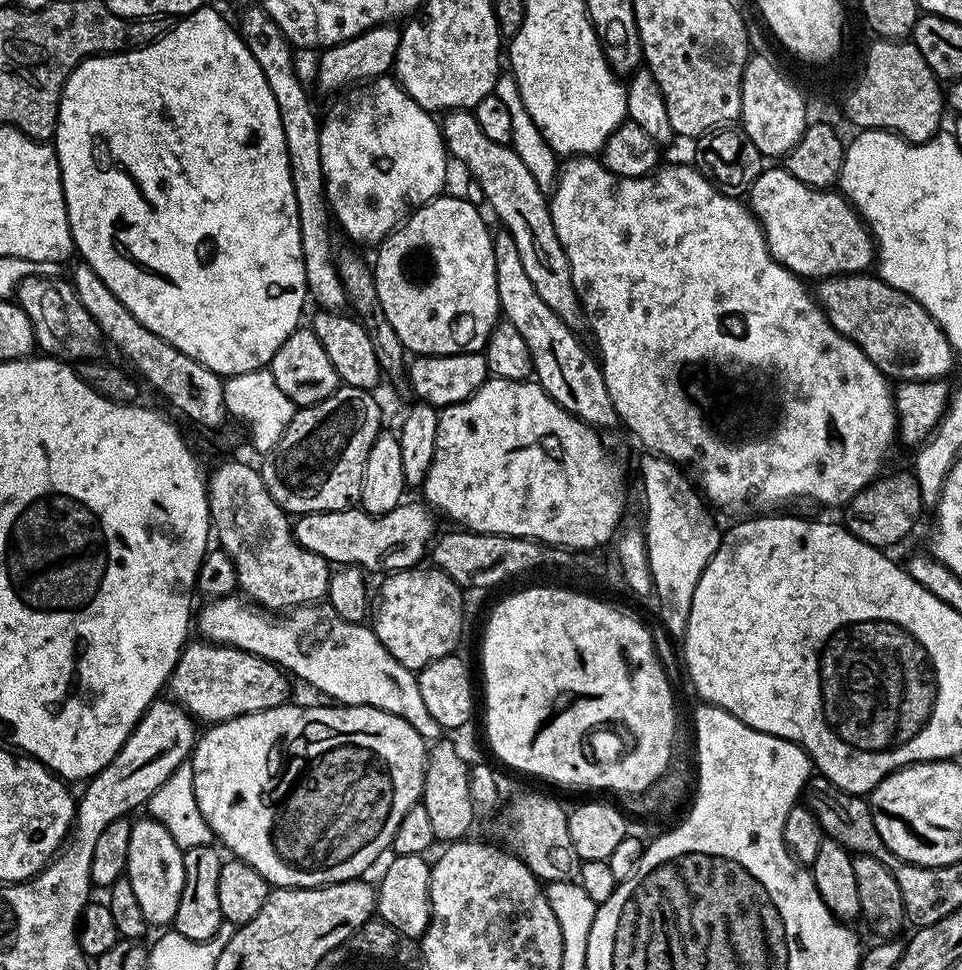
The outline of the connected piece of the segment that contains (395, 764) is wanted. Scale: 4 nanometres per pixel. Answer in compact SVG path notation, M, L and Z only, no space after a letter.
M287 702L274 709L258 710L242 714L221 724L213 724L208 733L201 735L192 750L190 763L194 778L194 798L202 818L210 826L213 837L221 840L237 860L246 862L262 874L269 885L277 888L323 888L325 884L341 884L343 880L354 880L365 875L364 871L392 847L392 839L406 814L415 804L421 803L424 794L424 765L426 742L402 718L386 710L371 708L365 704L353 704L332 709L318 709Z

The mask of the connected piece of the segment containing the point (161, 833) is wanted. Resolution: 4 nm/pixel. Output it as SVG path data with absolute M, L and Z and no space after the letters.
M151 818L143 819L132 820L130 850L126 854L126 877L134 890L146 924L168 926L178 914L178 898L182 898L182 886L186 882L184 849L176 845L174 838L170 838L170 832L159 822Z

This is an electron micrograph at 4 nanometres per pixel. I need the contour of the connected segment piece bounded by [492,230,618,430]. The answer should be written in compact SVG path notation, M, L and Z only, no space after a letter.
M500 230L495 233L492 245L494 246L494 266L496 267L496 277L498 278L498 298L500 299L500 310L503 319L510 321L513 326L522 333L522 338L526 338L526 346L530 346L530 358L532 359L532 370L535 379L538 381L544 393L550 398L554 398L554 402L558 402L558 406L562 406L571 416L577 416L579 420L584 420L587 424L592 425L597 430L605 430L604 428L617 427L618 417L614 410L614 402L610 402L610 394L606 390L606 382L604 381L604 370L600 367L597 357L584 349L584 344L579 340L577 333L566 326L566 322L562 322L562 318L558 318L558 314L554 314L554 310L550 310L550 306L546 306L546 302L542 302L542 298L538 298L538 290L534 290L534 282L530 282L530 277L526 274L526 269L522 266L522 258L518 255L518 246L514 246L514 238L508 231Z

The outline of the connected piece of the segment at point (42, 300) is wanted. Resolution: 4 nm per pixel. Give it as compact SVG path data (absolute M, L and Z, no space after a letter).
M31 276L17 284L15 303L28 316L36 335L36 348L53 360L79 362L94 360L106 348L106 341L100 327L90 318L90 314L73 290L67 279L56 280L52 276Z

